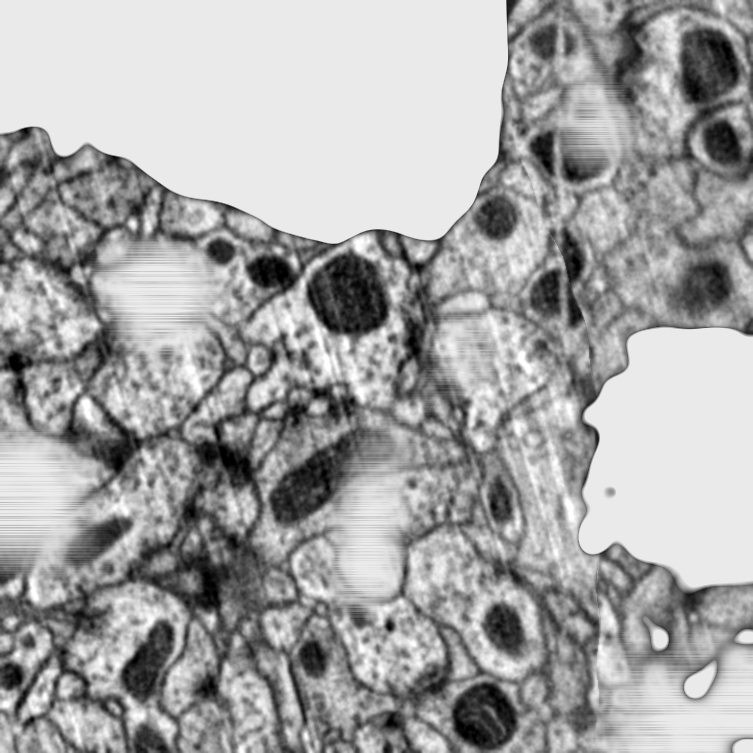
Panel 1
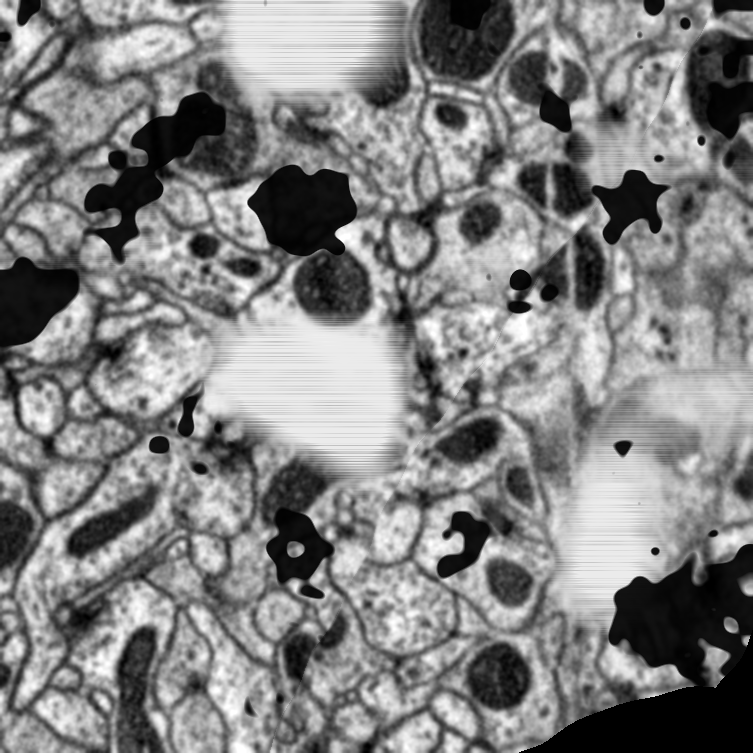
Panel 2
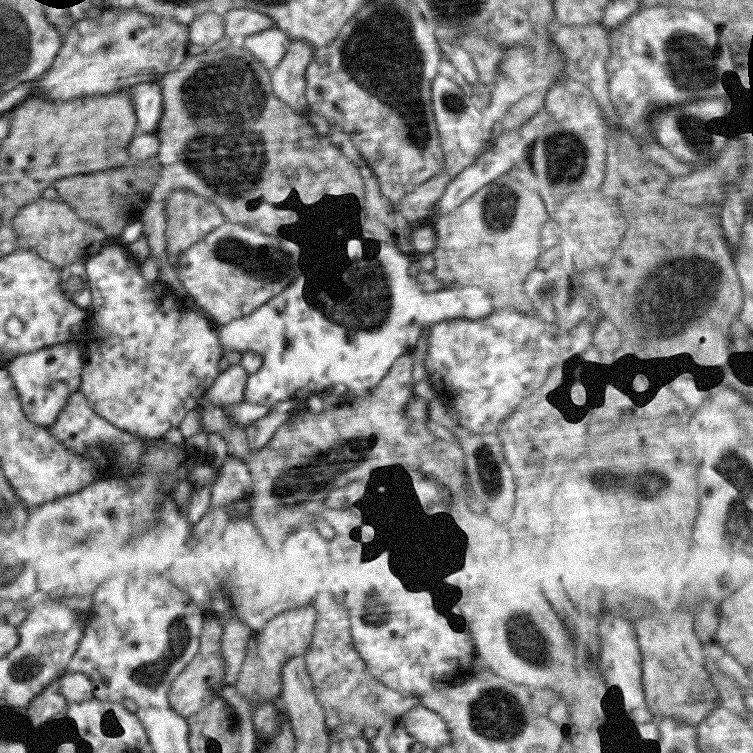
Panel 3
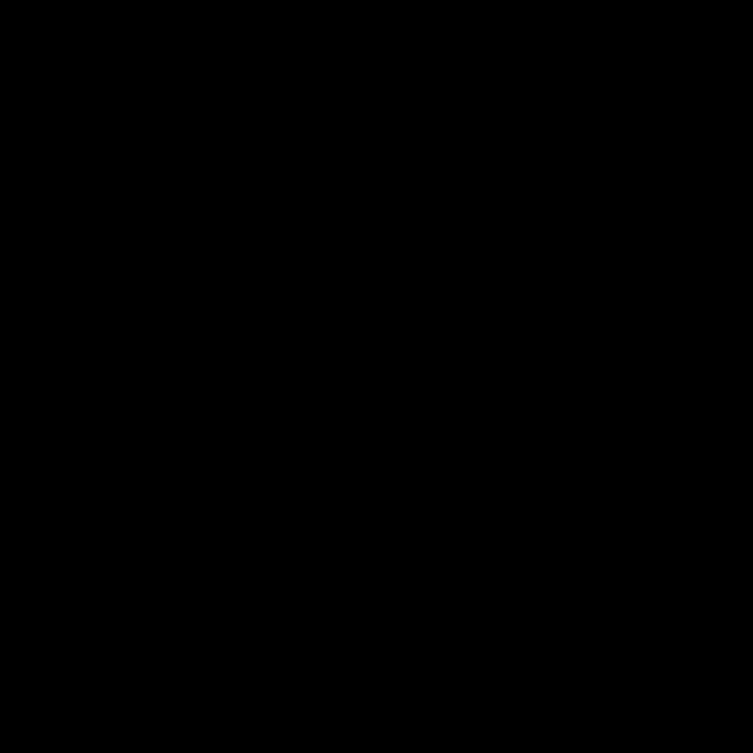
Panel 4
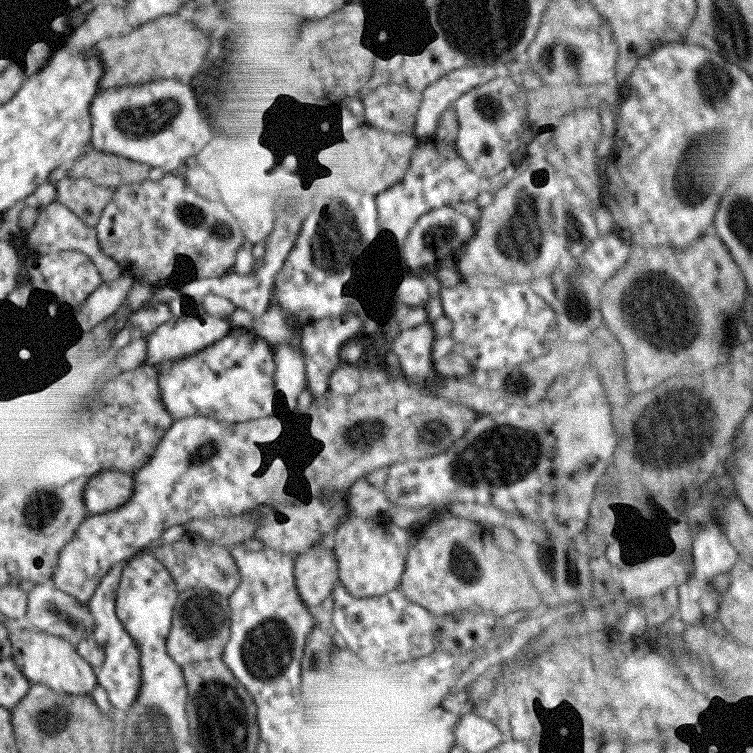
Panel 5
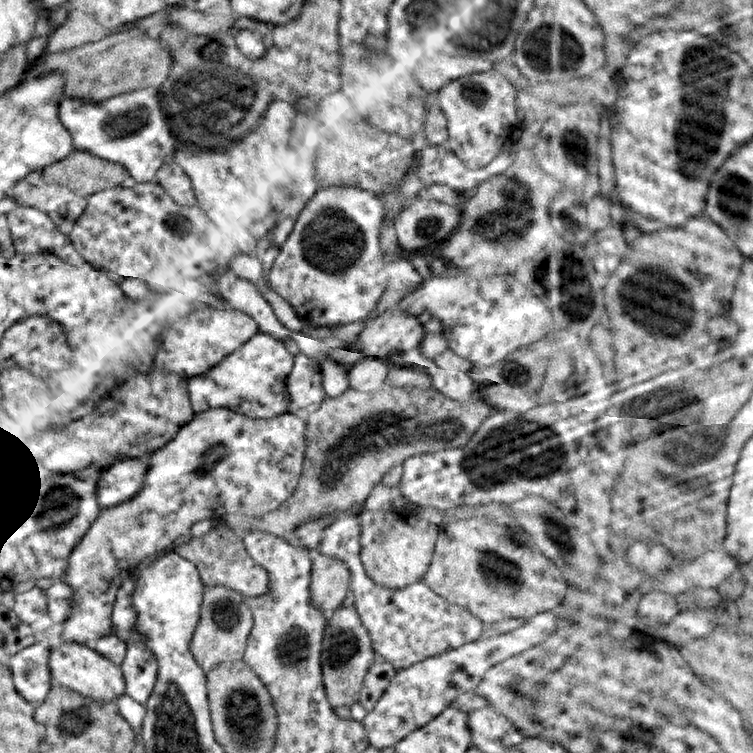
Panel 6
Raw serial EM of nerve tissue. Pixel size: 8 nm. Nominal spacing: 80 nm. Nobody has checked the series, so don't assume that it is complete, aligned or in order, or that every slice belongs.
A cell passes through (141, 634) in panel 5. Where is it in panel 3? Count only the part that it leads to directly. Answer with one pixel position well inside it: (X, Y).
(142, 632)

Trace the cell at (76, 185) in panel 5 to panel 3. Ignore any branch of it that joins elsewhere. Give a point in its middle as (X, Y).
(49, 227)

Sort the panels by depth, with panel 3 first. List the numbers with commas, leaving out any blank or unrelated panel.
3, 1, 2, 6, 5

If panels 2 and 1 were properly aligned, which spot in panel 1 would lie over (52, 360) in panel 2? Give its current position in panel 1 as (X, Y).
(66, 362)

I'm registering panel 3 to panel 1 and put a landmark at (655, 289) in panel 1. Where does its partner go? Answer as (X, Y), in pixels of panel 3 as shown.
(637, 293)

